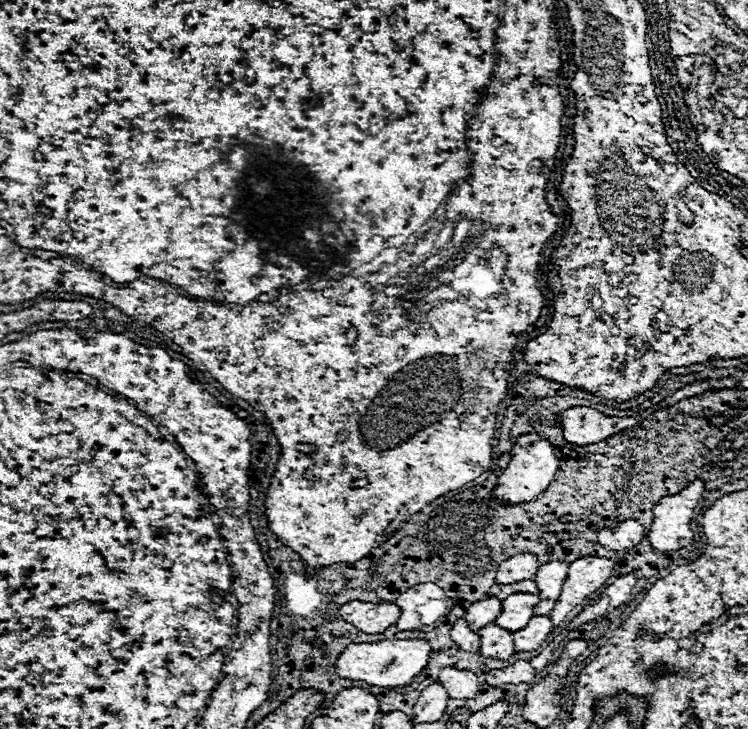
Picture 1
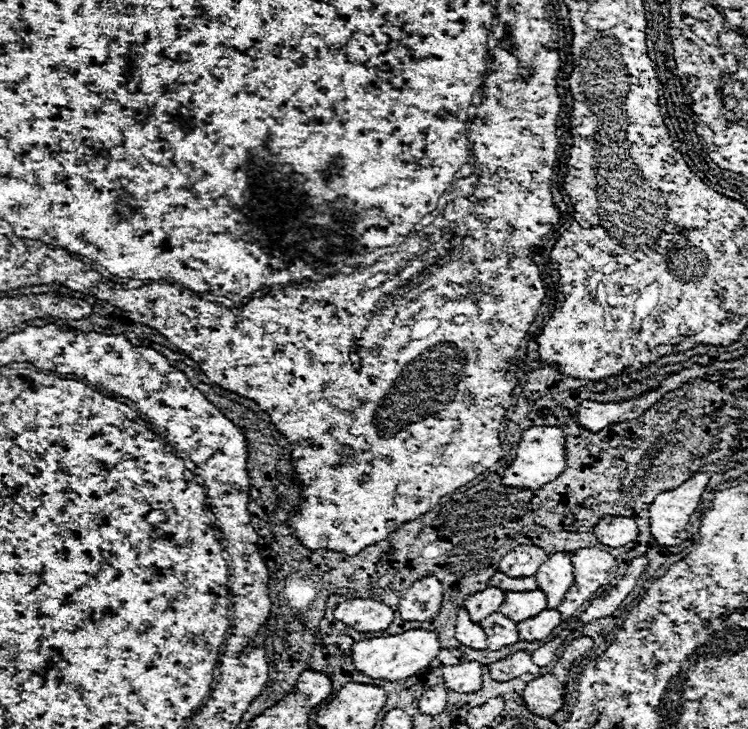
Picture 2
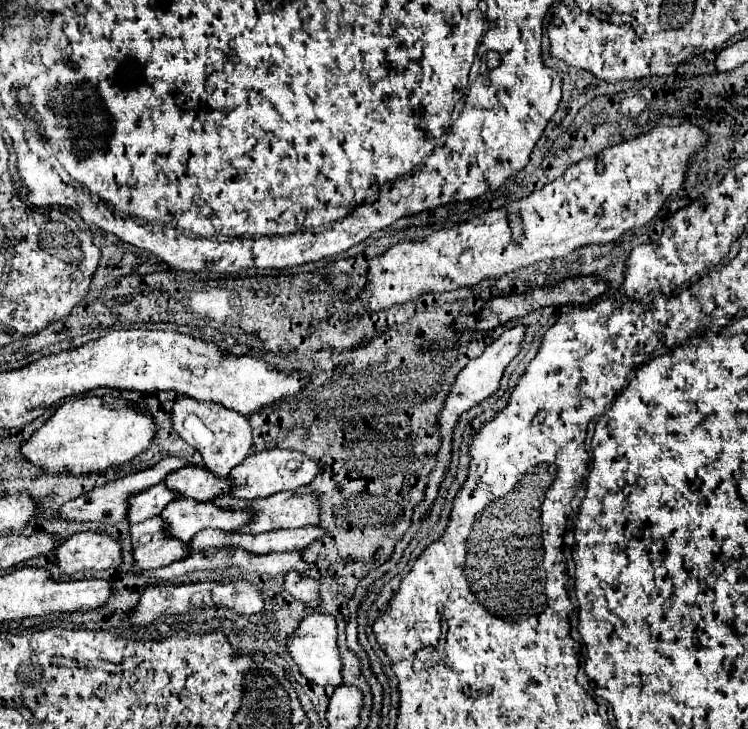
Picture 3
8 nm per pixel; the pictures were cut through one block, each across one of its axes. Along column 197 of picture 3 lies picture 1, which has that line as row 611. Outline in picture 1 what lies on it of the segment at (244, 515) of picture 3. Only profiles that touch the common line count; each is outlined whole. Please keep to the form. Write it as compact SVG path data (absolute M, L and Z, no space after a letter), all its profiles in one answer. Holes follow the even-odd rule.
M510 594L506 600L502 600L502 612L496 618L496 624L510 632L522 630L534 616L532 610L538 602L538 594Z

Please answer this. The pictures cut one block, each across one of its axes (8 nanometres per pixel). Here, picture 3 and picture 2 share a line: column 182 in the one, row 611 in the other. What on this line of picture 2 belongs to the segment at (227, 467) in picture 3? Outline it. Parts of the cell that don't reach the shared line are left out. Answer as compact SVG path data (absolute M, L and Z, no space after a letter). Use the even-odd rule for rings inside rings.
M434 576L414 582L402 592L398 614L406 622L430 622L442 604L442 584Z

